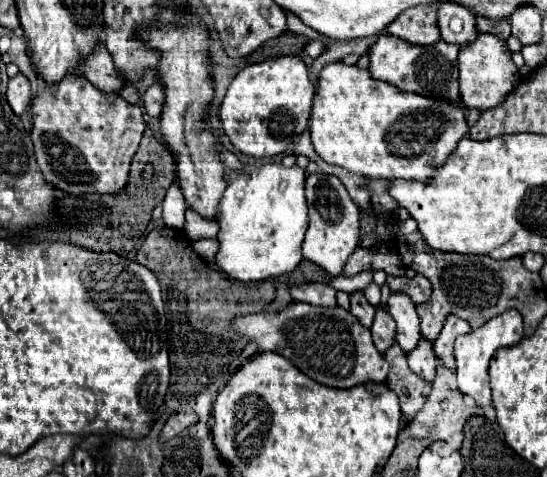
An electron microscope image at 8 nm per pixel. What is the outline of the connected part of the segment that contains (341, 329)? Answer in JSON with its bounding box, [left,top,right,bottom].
[236,302,388,390]

